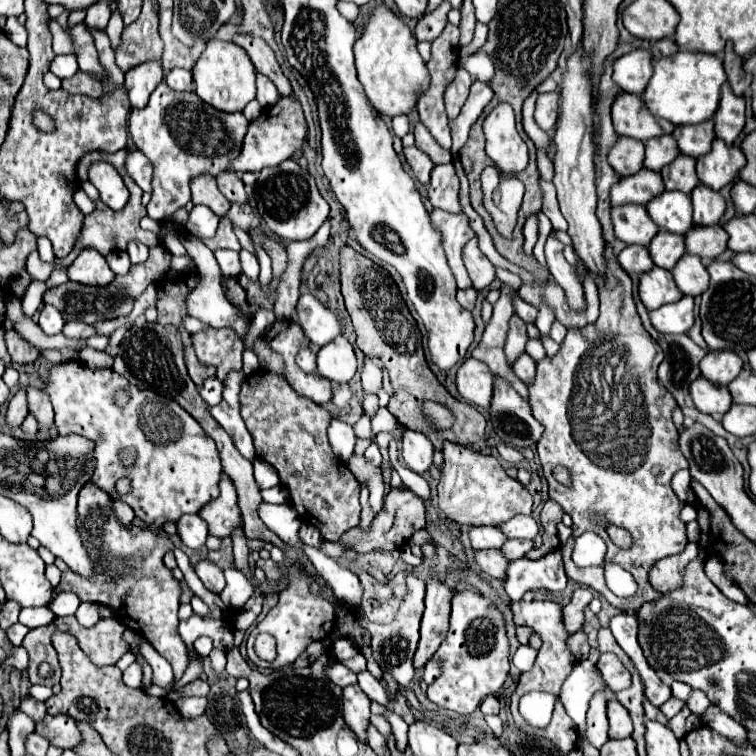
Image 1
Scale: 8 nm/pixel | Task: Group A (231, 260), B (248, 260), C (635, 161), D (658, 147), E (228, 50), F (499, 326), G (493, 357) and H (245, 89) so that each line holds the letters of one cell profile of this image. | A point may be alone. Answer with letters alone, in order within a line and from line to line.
A
B
C
D
E H
F G

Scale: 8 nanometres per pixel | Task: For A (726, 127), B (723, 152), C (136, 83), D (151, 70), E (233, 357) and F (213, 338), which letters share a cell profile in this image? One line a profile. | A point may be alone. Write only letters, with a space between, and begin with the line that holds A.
A
B
C D
E F

